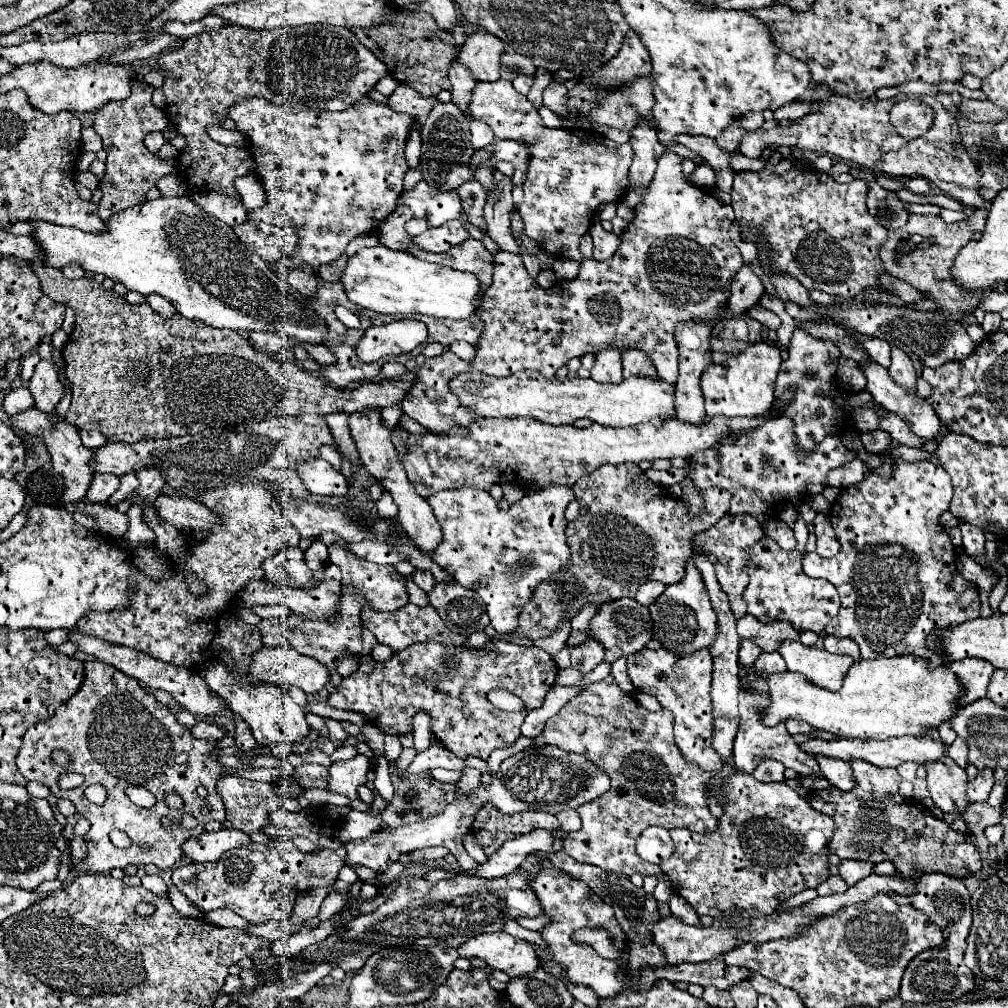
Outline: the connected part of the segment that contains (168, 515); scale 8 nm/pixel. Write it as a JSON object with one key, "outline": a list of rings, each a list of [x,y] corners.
{"outline":[[[160,495],[156,499],[156,511],[160,519],[172,523],[176,529],[212,529],[216,523],[220,523],[220,517],[216,517],[208,507],[202,503],[188,499],[188,497],[168,497]]]}

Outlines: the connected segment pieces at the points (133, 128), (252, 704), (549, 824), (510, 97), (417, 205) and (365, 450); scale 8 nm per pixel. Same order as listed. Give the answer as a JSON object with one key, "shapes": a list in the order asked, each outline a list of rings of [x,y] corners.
{"shapes":[[[[134,81],[132,95],[128,99],[112,101],[94,113],[94,129],[100,133],[100,137],[104,141],[104,151],[108,153],[106,175],[100,183],[100,189],[104,193],[104,197],[100,201],[100,217],[104,221],[128,207],[144,203],[146,193],[156,185],[156,181],[162,175],[168,175],[176,169],[174,159],[162,161],[144,147],[146,133],[166,129],[164,113],[152,105],[152,91],[154,91],[154,87],[150,87],[150,85],[142,87]]],[[[206,663],[204,669],[200,669],[200,675],[230,705],[230,709],[250,725],[250,731],[252,731],[258,747],[284,745],[284,743],[294,745],[294,743],[306,741],[306,737],[310,733],[306,715],[304,715],[302,707],[296,705],[292,701],[292,697],[280,685],[256,683],[252,687],[240,687],[240,685],[232,683],[232,677],[222,663]]],[[[488,803],[486,809],[480,809],[472,823],[472,833],[480,841],[486,855],[494,855],[508,839],[516,835],[534,829],[546,829],[546,831],[560,829],[560,821],[546,811],[524,811],[516,815],[502,815],[502,813],[490,815],[490,811],[496,811],[492,803]]],[[[504,79],[476,83],[470,113],[474,119],[488,123],[495,137],[512,139],[528,147],[530,165],[522,185],[524,199],[516,205],[526,235],[552,255],[582,261],[578,243],[588,233],[598,207],[620,201],[628,189],[628,167],[634,155],[632,145],[614,143],[594,131],[546,129],[532,103]]],[[[420,181],[412,191],[400,195],[402,205],[414,211],[416,219],[426,219],[430,227],[440,227],[446,221],[460,217],[460,197],[456,191],[438,191],[426,181]]],[[[362,411],[362,413],[352,413],[350,415],[350,433],[352,439],[360,451],[360,459],[364,463],[364,467],[368,469],[368,473],[392,495],[394,503],[398,505],[398,523],[404,527],[404,531],[410,535],[410,539],[428,555],[434,553],[434,549],[438,547],[438,543],[442,541],[442,531],[440,525],[430,509],[430,505],[426,503],[426,499],[422,499],[416,489],[412,487],[412,483],[406,477],[404,465],[398,457],[398,451],[394,449],[392,441],[390,441],[390,429],[382,425],[380,419],[380,411]]]]}

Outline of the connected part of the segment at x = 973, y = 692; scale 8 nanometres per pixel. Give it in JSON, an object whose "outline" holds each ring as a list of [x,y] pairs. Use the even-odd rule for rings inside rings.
{"outline":[[[970,657],[970,659],[950,663],[948,667],[958,675],[960,683],[968,689],[966,697],[962,699],[964,705],[968,705],[970,701],[982,699],[986,695],[986,687],[990,683],[990,677],[992,677],[992,671],[994,671],[994,667],[988,661]]]}

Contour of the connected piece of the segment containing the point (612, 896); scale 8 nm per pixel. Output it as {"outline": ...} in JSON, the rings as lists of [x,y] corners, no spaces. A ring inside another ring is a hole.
{"outline":[[[556,851],[556,853],[546,855],[546,857],[550,857],[550,861],[552,861],[558,869],[562,869],[562,871],[570,873],[572,877],[584,881],[596,895],[600,895],[600,899],[602,899],[604,903],[608,903],[610,907],[614,907],[616,919],[618,919],[618,923],[622,925],[622,929],[624,929],[624,933],[626,933],[626,937],[628,937],[628,943],[630,943],[628,969],[630,969],[634,975],[636,975],[636,971],[638,971],[640,967],[666,965],[664,955],[662,955],[660,949],[652,943],[652,935],[650,935],[652,923],[656,923],[656,921],[660,919],[660,915],[658,915],[658,905],[656,905],[654,895],[648,895],[644,889],[634,887],[634,885],[630,883],[630,879],[624,877],[624,875],[604,873],[604,871],[600,871],[600,867],[592,867],[592,865],[588,865],[588,863],[578,863],[578,861],[574,861],[570,855],[566,855],[564,851]]]}

